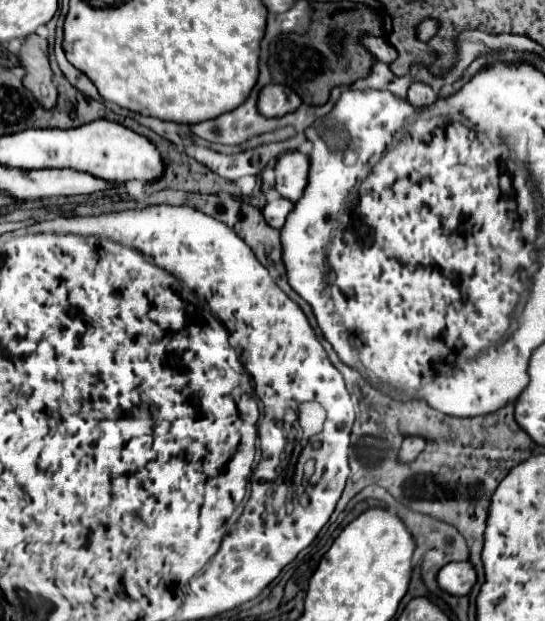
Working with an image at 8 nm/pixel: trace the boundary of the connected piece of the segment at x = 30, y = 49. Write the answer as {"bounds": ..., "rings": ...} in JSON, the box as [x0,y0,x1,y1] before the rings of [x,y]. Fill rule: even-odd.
{"bounds":[18,35,58,109],"rings":[[[28,35],[18,55],[22,65],[26,67],[26,77],[24,77],[26,89],[30,89],[46,109],[54,107],[58,101],[58,89],[52,81],[48,41],[42,39],[40,35]]]}

